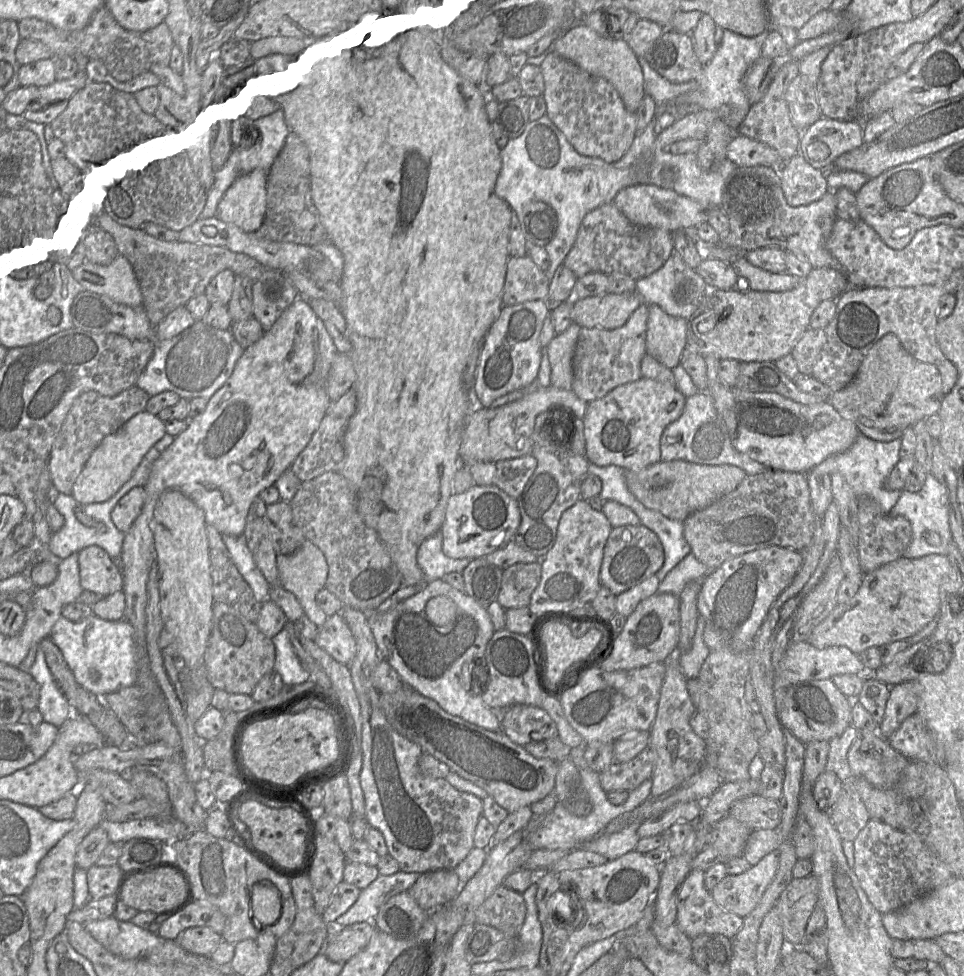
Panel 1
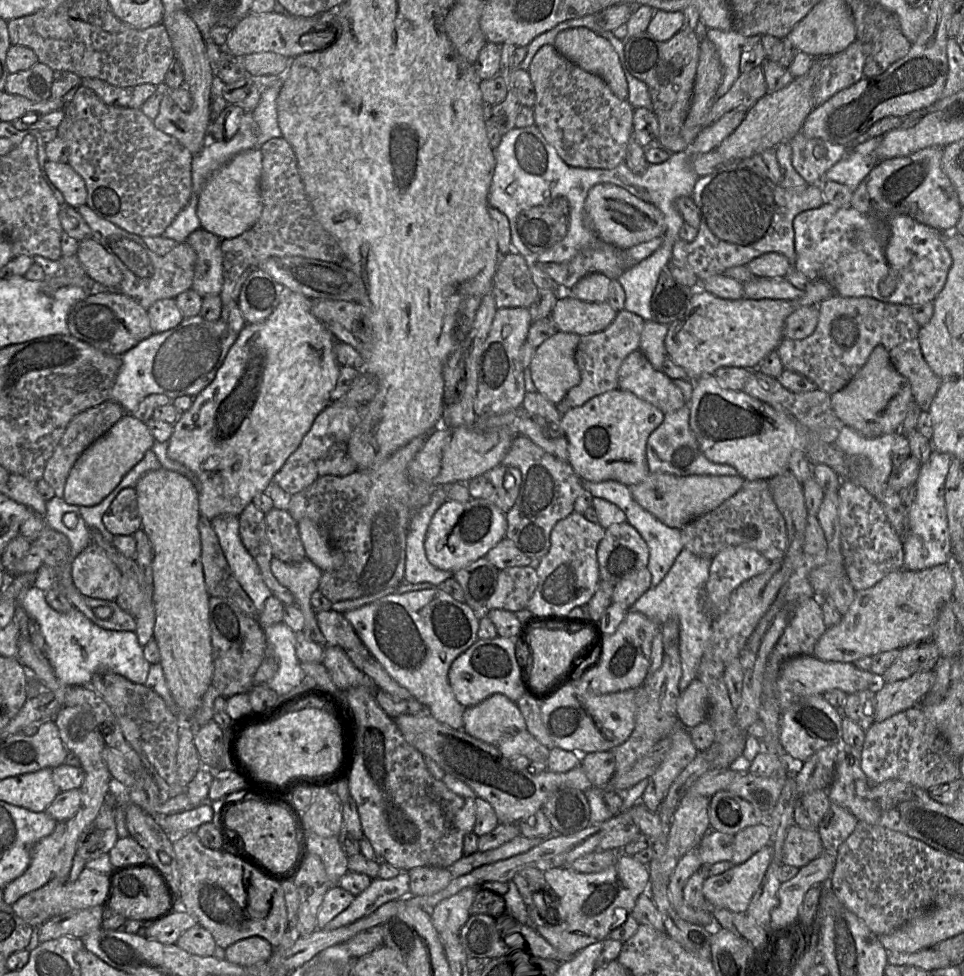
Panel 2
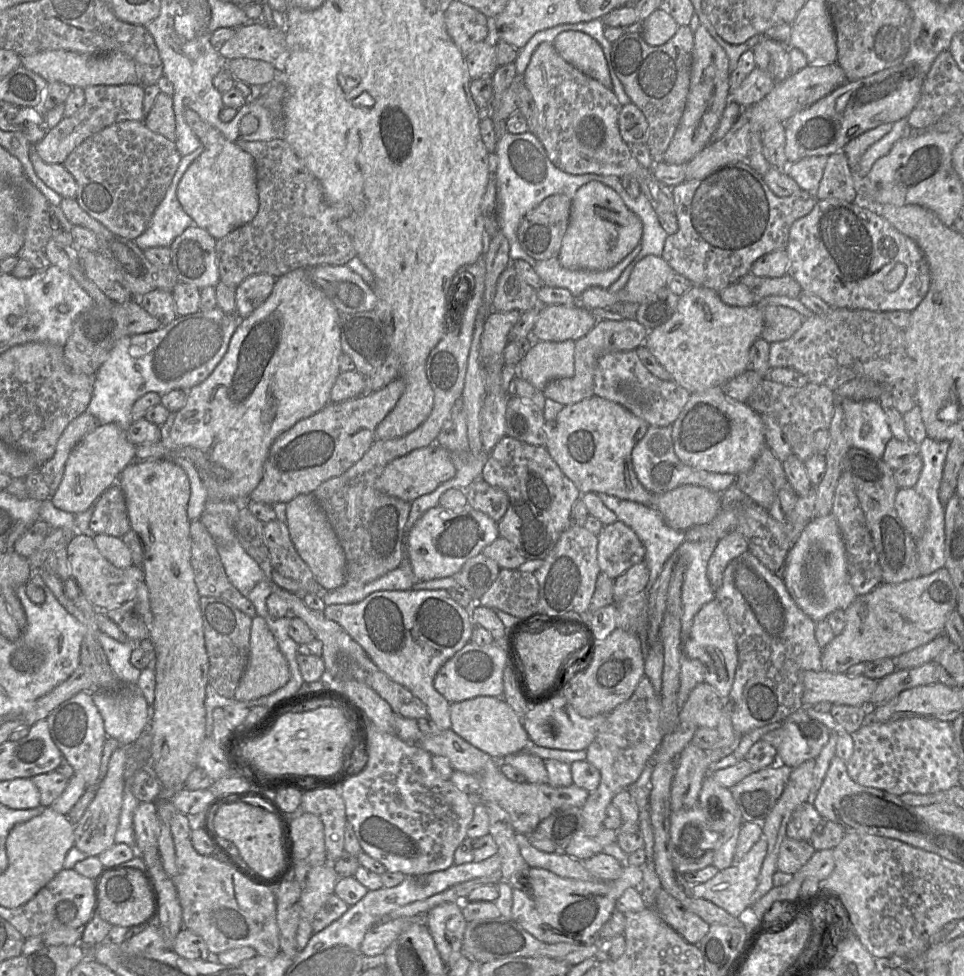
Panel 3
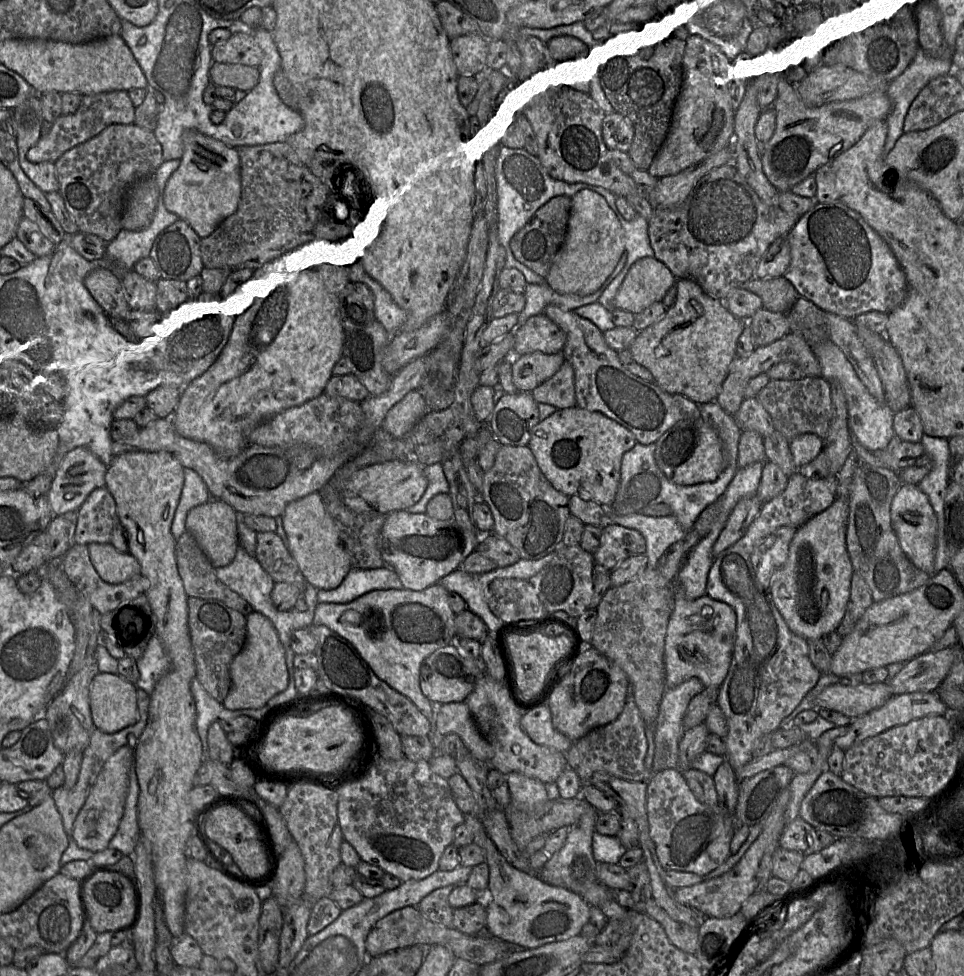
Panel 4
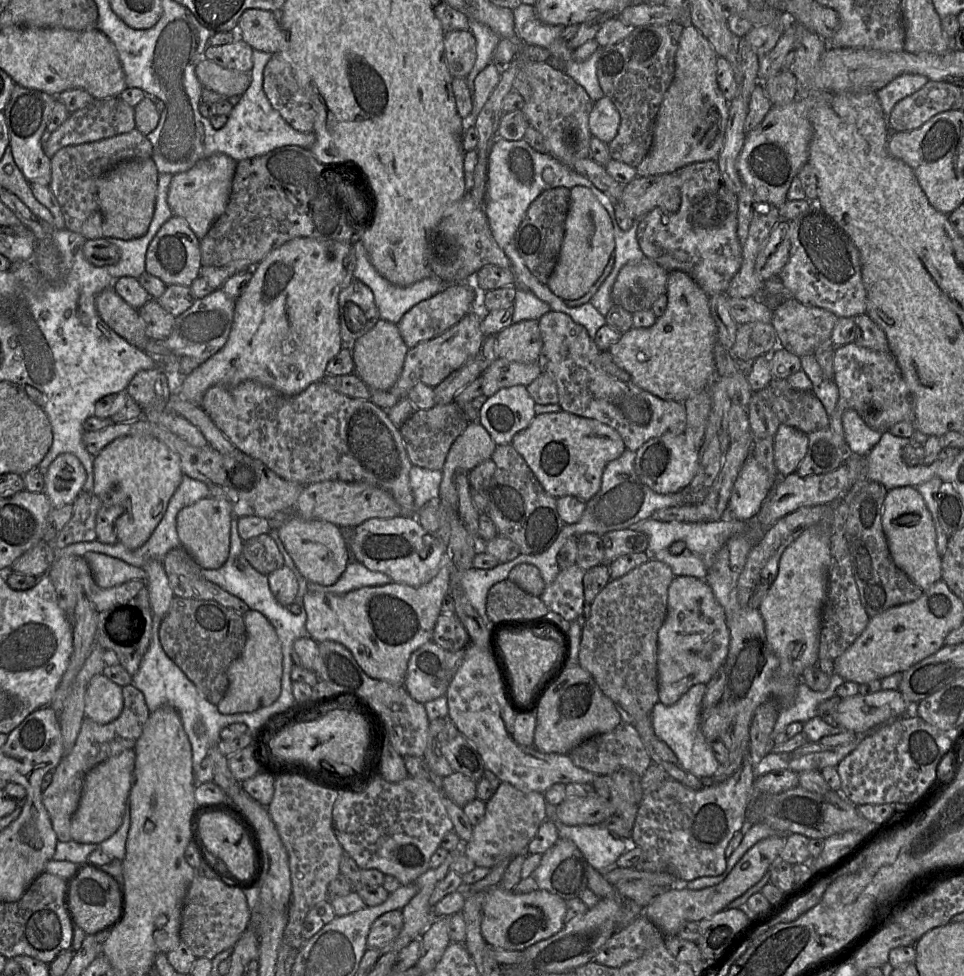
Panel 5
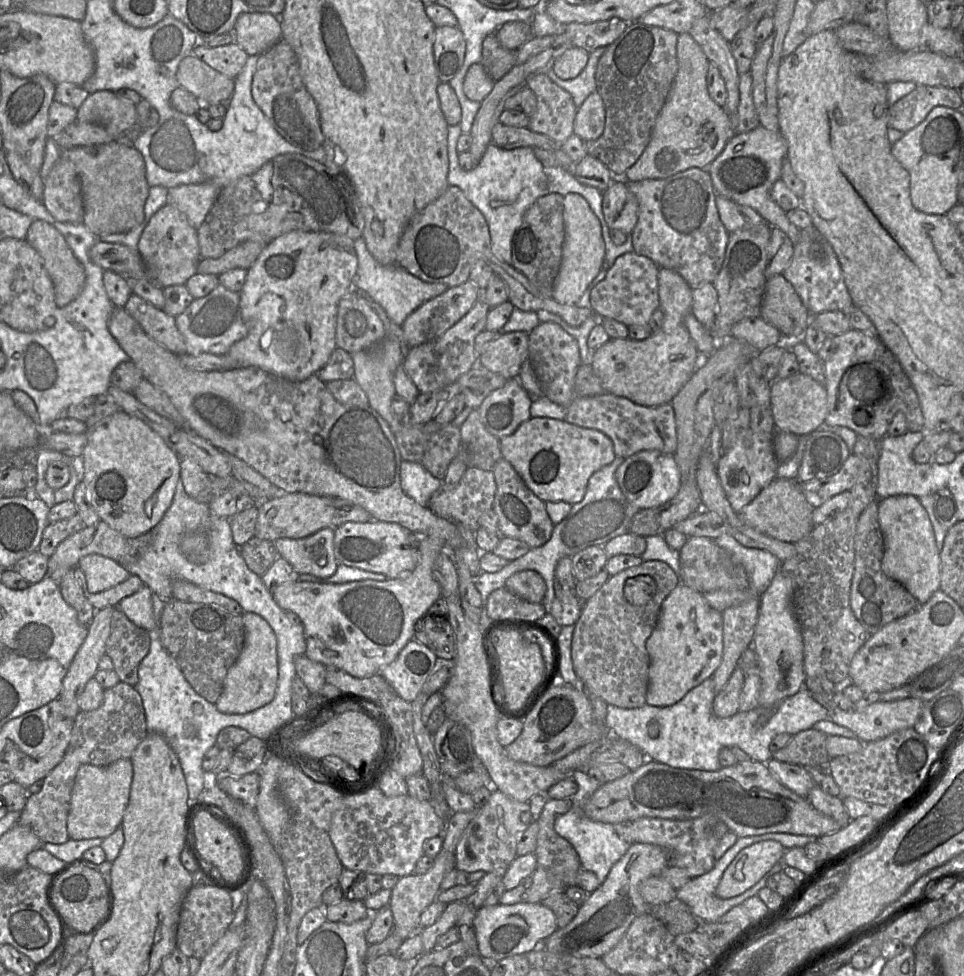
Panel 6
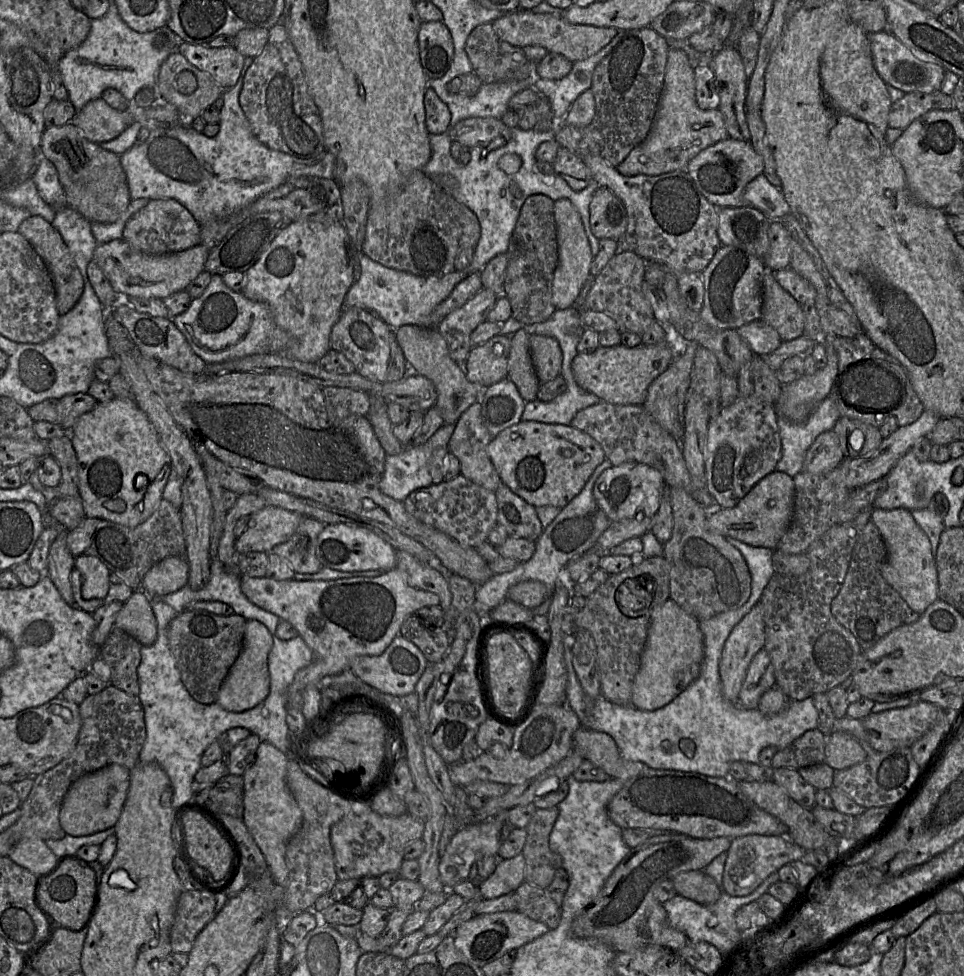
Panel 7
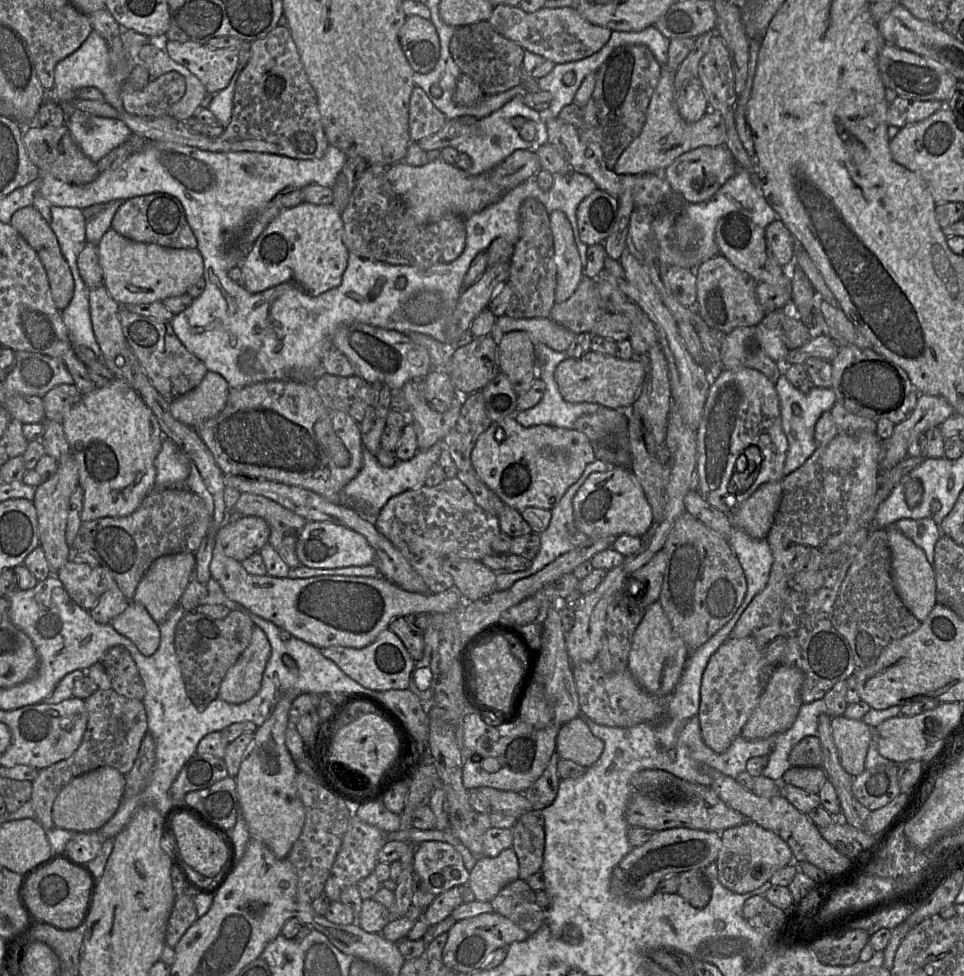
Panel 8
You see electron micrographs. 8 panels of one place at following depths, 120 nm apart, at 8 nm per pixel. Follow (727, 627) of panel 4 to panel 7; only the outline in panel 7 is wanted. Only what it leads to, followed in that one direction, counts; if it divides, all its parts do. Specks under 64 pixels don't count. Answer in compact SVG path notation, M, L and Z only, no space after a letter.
M668 598L651 613L640 668L633 682L630 705L645 711L665 706L699 676L703 658L703 633L699 622Z

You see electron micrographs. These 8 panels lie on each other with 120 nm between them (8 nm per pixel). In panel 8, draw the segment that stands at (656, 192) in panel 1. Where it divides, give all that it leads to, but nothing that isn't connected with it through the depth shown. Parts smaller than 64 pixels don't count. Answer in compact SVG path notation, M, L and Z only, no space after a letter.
M560 210L553 211L550 214L550 227L557 269L555 303L560 303L573 295L584 276L584 269L567 216Z

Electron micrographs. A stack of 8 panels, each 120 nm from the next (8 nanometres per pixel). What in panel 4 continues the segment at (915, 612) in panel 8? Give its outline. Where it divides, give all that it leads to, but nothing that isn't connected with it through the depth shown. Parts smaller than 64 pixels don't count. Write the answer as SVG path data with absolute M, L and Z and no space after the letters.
M902 484L893 497L890 517L893 530L907 558L920 570L933 575L937 518L928 496L915 484Z

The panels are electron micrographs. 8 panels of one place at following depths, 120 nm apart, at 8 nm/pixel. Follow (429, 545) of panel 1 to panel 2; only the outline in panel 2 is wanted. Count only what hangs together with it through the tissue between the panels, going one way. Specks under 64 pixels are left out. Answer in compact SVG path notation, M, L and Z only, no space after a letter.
M448 486L436 488L430 501L414 512L410 519L406 538L404 581L417 584L417 591L439 587L455 573L440 570L430 564L424 548L429 523L435 512L447 500L447 490Z

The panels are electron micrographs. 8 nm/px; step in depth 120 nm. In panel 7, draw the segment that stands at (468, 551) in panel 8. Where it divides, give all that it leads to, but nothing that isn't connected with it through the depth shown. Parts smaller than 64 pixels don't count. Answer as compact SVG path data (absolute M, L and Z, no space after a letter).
M459 474L452 480L417 489L403 505L407 512L423 523L447 534L463 546L477 548L488 540L488 534L498 523L496 493Z

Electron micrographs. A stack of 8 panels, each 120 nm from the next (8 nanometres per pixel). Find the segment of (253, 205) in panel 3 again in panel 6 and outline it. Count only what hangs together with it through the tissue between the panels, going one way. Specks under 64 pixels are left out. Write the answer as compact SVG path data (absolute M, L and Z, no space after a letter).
M212 183L182 184L169 189L168 202L186 215L197 230L222 188Z

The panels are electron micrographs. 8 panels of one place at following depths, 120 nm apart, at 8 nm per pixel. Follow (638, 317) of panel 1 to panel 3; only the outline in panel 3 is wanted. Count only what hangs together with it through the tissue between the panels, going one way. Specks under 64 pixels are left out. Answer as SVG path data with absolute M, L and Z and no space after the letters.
M634 318L629 319L599 319L593 329L576 341L574 352L575 373L570 378L551 380L542 390L547 399L561 404L571 405L594 395L594 375L598 360L610 352L636 350L644 344L648 330Z

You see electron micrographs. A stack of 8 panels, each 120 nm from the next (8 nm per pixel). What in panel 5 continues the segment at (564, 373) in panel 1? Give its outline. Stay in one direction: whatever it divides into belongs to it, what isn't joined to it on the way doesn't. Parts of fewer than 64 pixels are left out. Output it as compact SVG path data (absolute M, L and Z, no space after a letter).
M497 358L481 373L482 394L492 396L502 388L516 385L527 387L542 373L538 361L522 363Z

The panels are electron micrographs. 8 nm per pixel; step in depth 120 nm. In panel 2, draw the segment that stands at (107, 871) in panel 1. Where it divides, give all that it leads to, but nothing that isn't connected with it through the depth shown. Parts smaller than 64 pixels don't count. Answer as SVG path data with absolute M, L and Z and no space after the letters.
M85 868L75 882L60 882L52 879L43 887L22 896L12 905L14 912L33 928L38 928L49 919L74 910L83 910L102 905L111 882L110 871L99 873Z

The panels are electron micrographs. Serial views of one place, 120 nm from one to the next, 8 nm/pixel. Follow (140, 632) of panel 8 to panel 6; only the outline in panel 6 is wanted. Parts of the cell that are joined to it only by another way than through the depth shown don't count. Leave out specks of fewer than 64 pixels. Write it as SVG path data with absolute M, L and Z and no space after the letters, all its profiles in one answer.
M143 584L138 592L124 598L117 606L136 626L148 632L156 627L152 594L151 589Z

